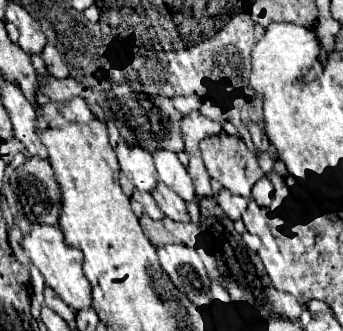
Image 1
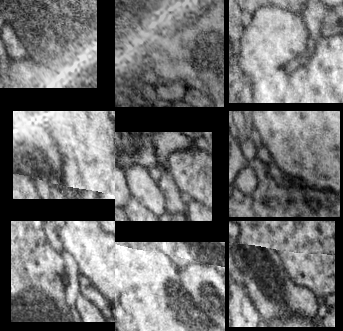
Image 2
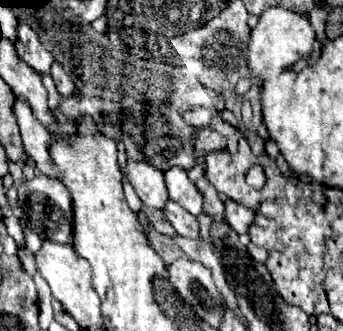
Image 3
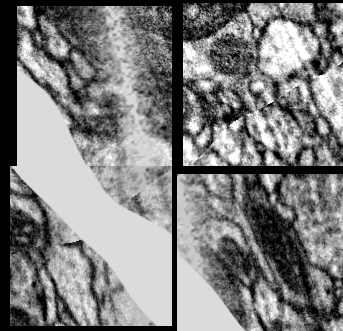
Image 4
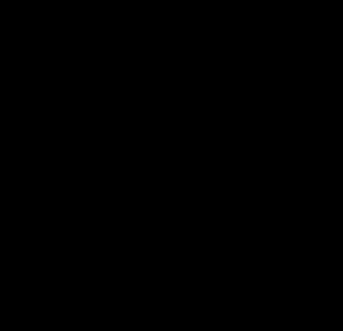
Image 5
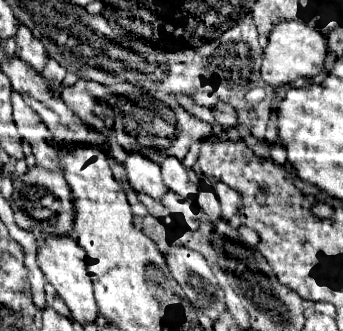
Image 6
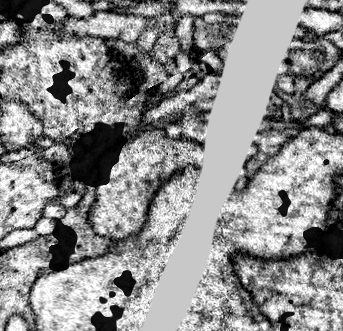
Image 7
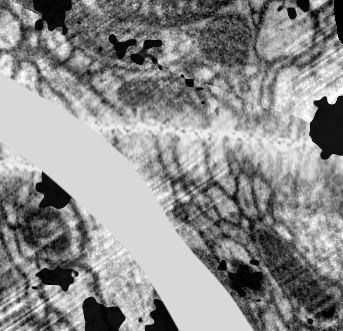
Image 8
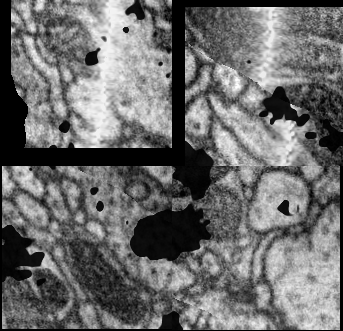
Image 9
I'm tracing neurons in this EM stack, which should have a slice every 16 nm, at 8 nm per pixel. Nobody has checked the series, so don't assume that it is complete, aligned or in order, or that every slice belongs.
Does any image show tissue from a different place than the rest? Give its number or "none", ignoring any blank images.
7

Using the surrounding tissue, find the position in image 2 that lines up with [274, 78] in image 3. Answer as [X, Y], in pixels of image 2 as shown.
[268, 77]

